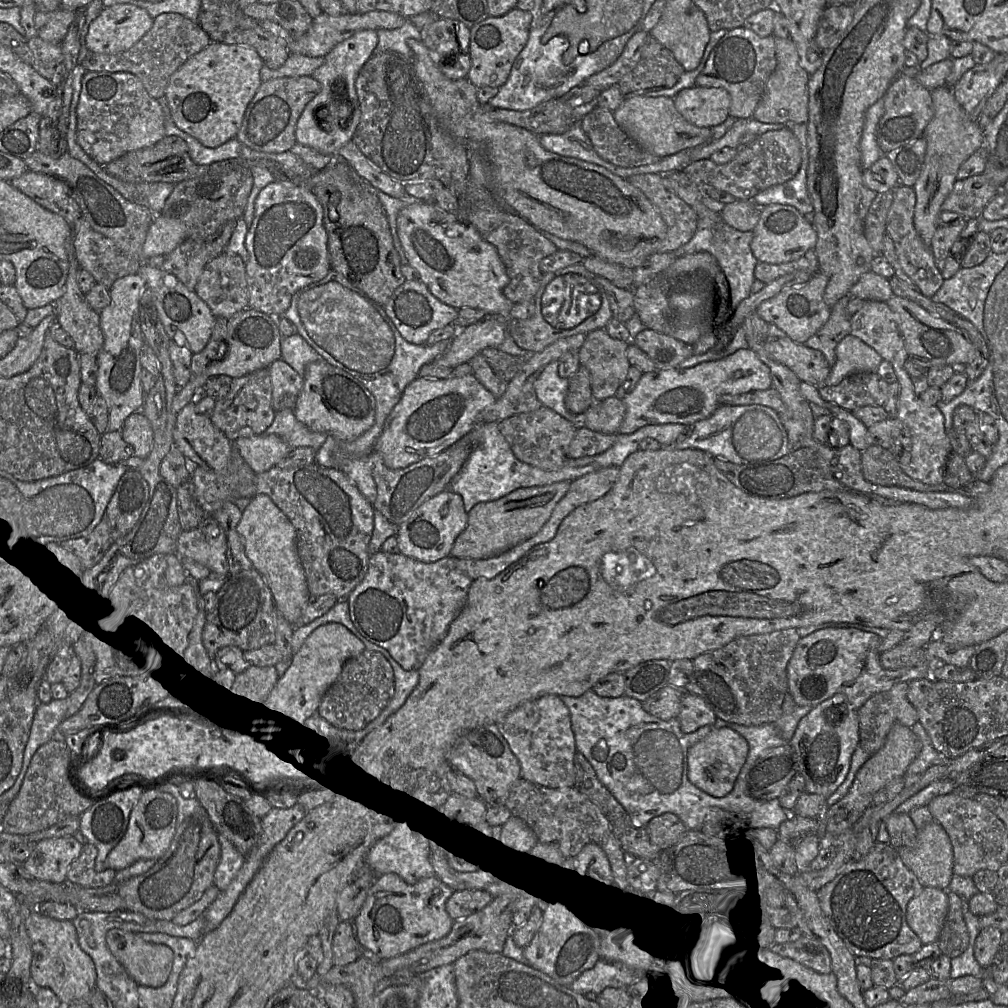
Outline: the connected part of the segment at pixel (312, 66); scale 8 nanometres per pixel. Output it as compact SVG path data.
M290 53L285 63L277 69L263 65L260 70L260 78L264 82L281 77L311 76L323 63L324 57Z

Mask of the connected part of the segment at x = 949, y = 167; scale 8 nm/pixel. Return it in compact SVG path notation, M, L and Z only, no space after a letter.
M943 86L929 91L934 116L923 131L926 154L920 175L913 186L916 195L914 227L927 245L930 245L937 229L941 205L953 189L959 167L985 144L984 131L979 127L977 120L971 119L957 102L952 88Z

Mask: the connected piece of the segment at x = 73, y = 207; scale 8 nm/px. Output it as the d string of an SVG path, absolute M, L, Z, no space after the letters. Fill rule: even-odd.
M27 170L9 182L43 208L62 216L71 226L82 216L65 180Z

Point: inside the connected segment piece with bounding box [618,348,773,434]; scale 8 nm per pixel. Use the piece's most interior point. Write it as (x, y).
(673, 395)

